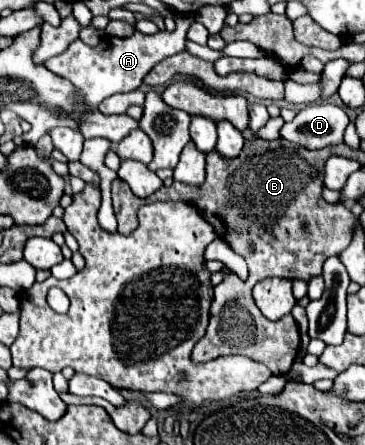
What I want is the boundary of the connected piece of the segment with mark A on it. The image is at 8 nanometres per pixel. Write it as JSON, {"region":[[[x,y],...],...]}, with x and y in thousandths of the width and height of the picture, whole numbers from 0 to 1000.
{"region":[[[482,36],[482,67],[477,72],[433,72],[416,81],[400,81],[389,72],[367,72],[351,85],[318,85],[318,81],[290,81],[279,85],[279,94],[268,103],[241,103],[225,90],[203,90],[181,117],[170,117],[164,126],[137,130],[121,148],[192,180],[208,184],[208,202],[230,207],[230,220],[241,234],[268,238],[290,216],[307,216],[318,207],[356,207],[373,202],[395,171],[449,130],[477,126],[488,117],[504,112],[510,99],[510,72],[515,58],[526,54],[526,36]]]}

